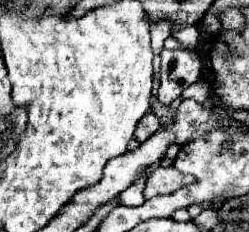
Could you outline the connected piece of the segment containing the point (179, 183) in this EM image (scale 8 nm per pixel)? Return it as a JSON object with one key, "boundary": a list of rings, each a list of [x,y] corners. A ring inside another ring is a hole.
{"boundary":[[[172,165],[156,167],[148,175],[148,181],[146,181],[146,187],[144,187],[144,199],[152,199],[154,195],[162,195],[162,193],[174,193],[176,189],[190,185],[192,181],[194,181],[192,175],[184,175]]]}

